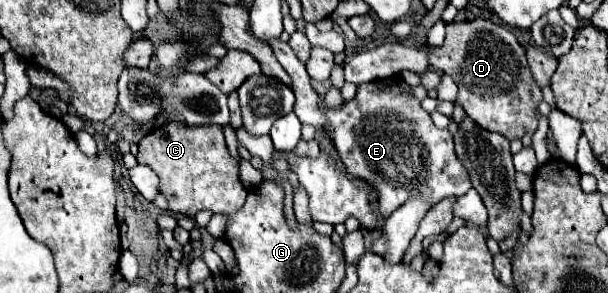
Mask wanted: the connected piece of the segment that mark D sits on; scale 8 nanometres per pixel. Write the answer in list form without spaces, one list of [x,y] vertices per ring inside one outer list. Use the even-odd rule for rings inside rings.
[[[486,19],[454,21],[446,25],[446,39],[440,47],[428,43],[422,47],[428,49],[430,67],[450,75],[458,85],[456,101],[480,129],[500,133],[508,141],[538,129],[536,107],[542,101],[542,91],[532,79],[526,49],[516,41],[508,27]]]

